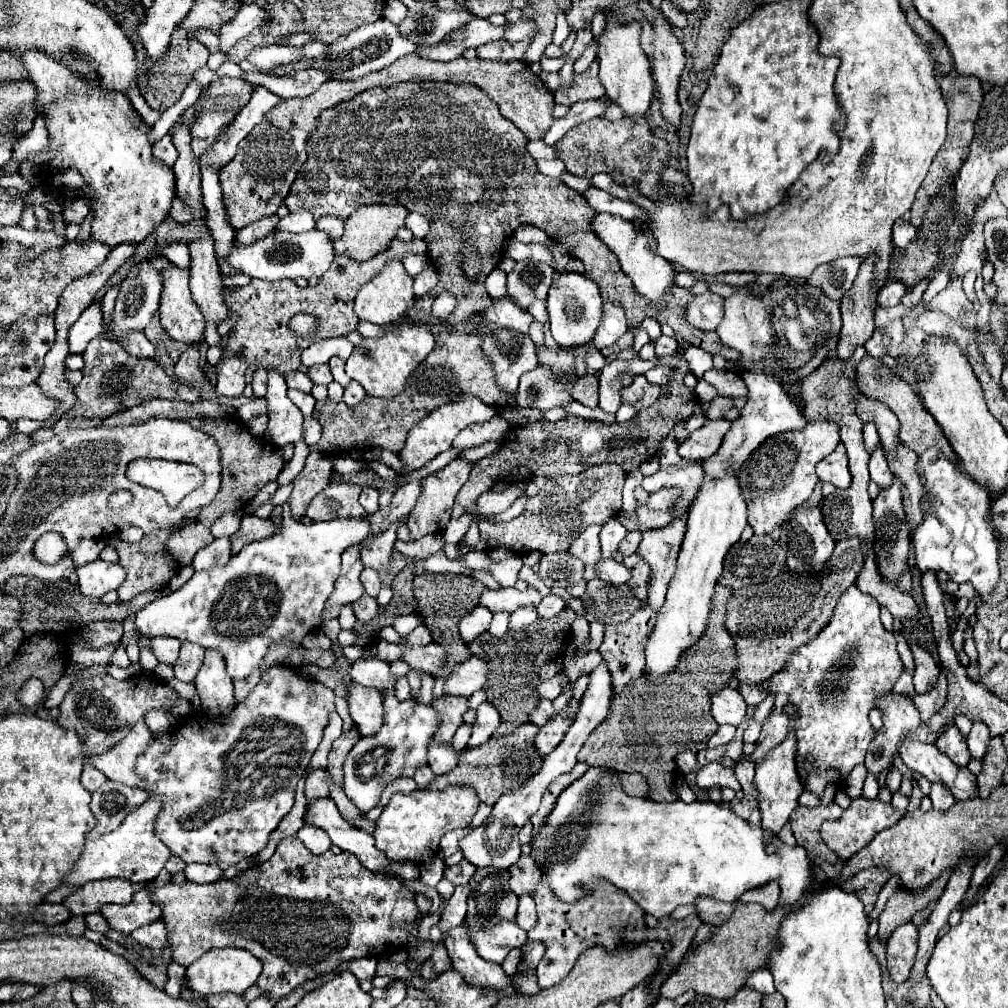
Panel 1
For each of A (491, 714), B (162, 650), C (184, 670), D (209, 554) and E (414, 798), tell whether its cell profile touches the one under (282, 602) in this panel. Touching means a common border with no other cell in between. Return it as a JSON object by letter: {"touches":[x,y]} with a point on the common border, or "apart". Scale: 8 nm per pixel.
{"A":"apart","B":{"touches":[167,637]},"C":{"touches":[195,643]},"D":{"touches":[214,566]},"E":"apart"}

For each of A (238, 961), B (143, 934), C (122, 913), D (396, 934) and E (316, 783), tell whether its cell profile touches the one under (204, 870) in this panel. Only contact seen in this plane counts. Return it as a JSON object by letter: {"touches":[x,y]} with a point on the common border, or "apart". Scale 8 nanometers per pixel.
{"A":"apart","B":"apart","C":"apart","D":{"touches":[204,883]},"E":"apart"}

